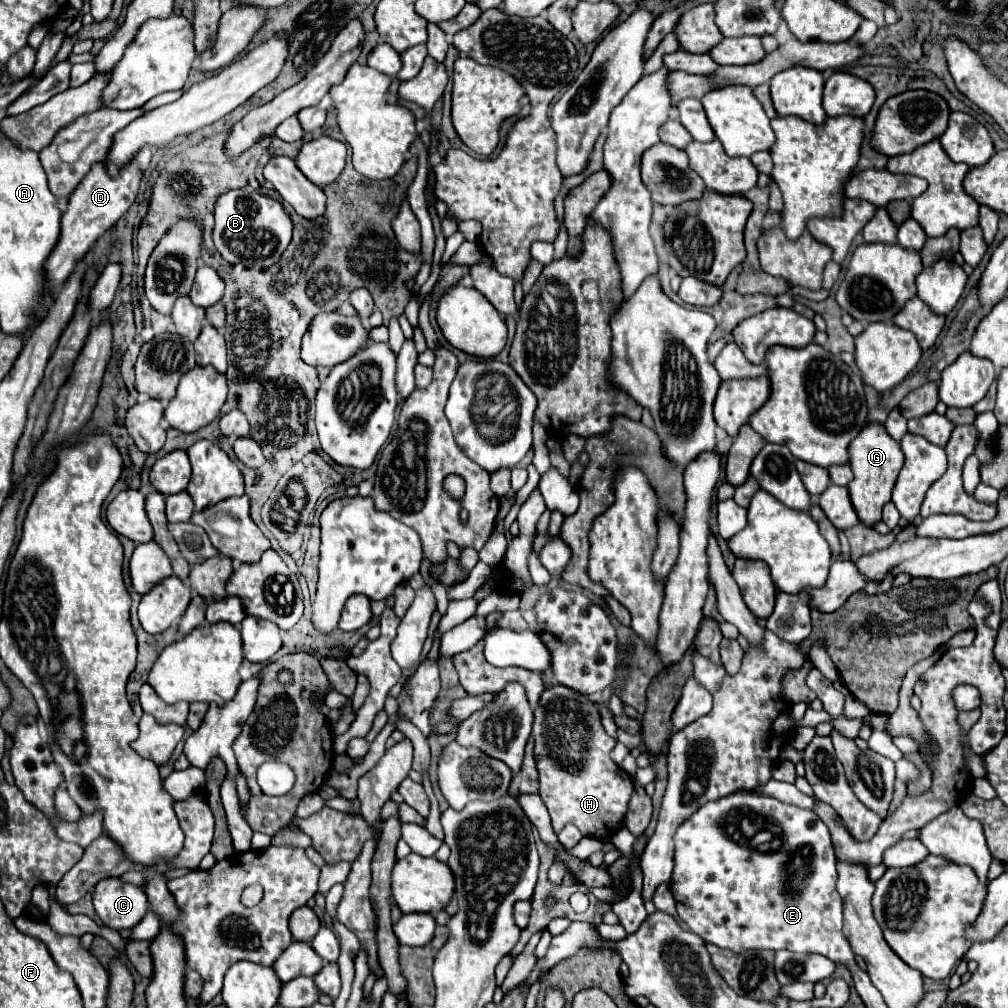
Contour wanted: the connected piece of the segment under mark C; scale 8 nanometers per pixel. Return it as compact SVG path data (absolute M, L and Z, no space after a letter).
M109 877L97 883L93 905L101 921L117 931L135 927L149 911L145 891L131 883L123 883L119 877Z

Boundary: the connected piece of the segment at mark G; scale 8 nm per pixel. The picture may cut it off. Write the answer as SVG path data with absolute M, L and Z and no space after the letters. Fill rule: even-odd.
M867 423L849 445L849 465L855 473L855 479L847 485L851 503L861 523L873 527L877 521L881 521L883 505L891 501L891 489L903 467L903 451L899 443L893 441L893 437L889 437L883 423Z

